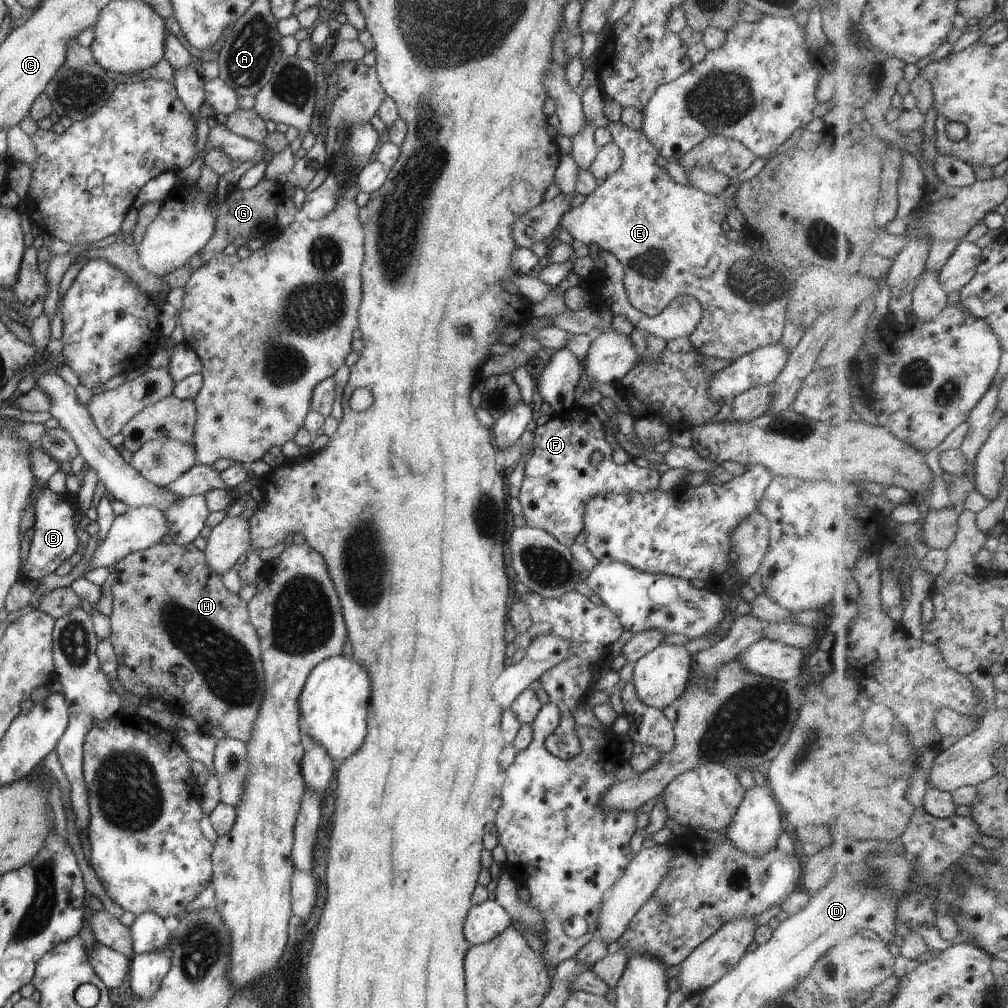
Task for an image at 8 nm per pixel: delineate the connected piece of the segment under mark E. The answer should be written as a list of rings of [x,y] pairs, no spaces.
[[[607,122],[606,128],[609,128],[612,142],[623,152],[623,162],[618,170],[615,170],[611,176],[601,182],[601,186],[597,186],[589,196],[585,196],[585,200],[579,206],[567,209],[560,216],[556,230],[557,233],[559,229],[567,230],[578,245],[583,243],[592,249],[605,250],[605,252],[611,253],[619,261],[619,264],[623,266],[623,284],[631,306],[643,314],[655,315],[661,312],[676,296],[690,296],[691,298],[695,298],[701,307],[701,320],[695,326],[695,330],[687,336],[687,340],[690,342],[693,350],[697,354],[701,354],[701,356],[717,358],[717,360],[733,361],[739,358],[739,356],[743,356],[746,352],[778,342],[784,323],[786,322],[787,302],[789,302],[791,292],[793,292],[792,278],[785,275],[784,271],[774,263],[774,257],[767,250],[749,248],[747,244],[744,244],[743,240],[731,241],[721,230],[721,221],[725,219],[724,215],[728,213],[727,210],[735,207],[733,194],[739,188],[739,184],[729,184],[720,195],[709,195],[691,186],[675,184],[675,182],[671,181],[671,178],[669,178],[663,167],[659,168],[655,166],[654,159],[657,158],[658,154],[641,132],[630,130],[623,124],[619,124],[619,122]]]

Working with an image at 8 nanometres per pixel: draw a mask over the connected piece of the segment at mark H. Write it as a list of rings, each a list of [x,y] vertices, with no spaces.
[[[159,542],[148,549],[139,549],[127,553],[114,564],[111,578],[112,611],[108,616],[110,632],[107,639],[111,642],[115,653],[117,663],[115,671],[123,688],[131,694],[147,699],[161,698],[165,704],[177,713],[192,717],[197,725],[198,732],[208,733],[216,739],[227,737],[246,743],[250,737],[252,722],[259,710],[264,691],[264,670],[262,669],[256,630],[249,622],[246,602],[241,600],[238,594],[230,593],[225,589],[220,576],[208,568],[204,554],[192,542],[185,546]]]

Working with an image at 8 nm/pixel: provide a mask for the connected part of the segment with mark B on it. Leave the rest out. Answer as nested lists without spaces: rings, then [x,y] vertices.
[[[35,478],[34,485],[31,487],[30,495],[26,506],[33,505],[34,524],[31,526],[33,533],[28,557],[21,568],[21,578],[24,580],[36,581],[54,572],[54,570],[63,562],[67,561],[79,547],[74,528],[72,527],[72,516],[75,514],[76,504],[69,502],[68,493],[56,493],[51,491],[43,481]]]

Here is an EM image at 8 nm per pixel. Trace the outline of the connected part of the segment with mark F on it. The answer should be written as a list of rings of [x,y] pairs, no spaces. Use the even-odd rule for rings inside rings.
[[[573,406],[554,413],[545,424],[535,428],[534,447],[526,456],[523,478],[517,496],[522,506],[522,516],[527,526],[541,529],[555,537],[557,542],[569,548],[580,530],[583,530],[585,502],[601,492],[627,494],[657,489],[659,472],[633,464],[629,457],[622,465],[611,459],[611,444],[605,441],[603,424],[589,407]],[[600,452],[601,461],[593,466],[591,455]]]

